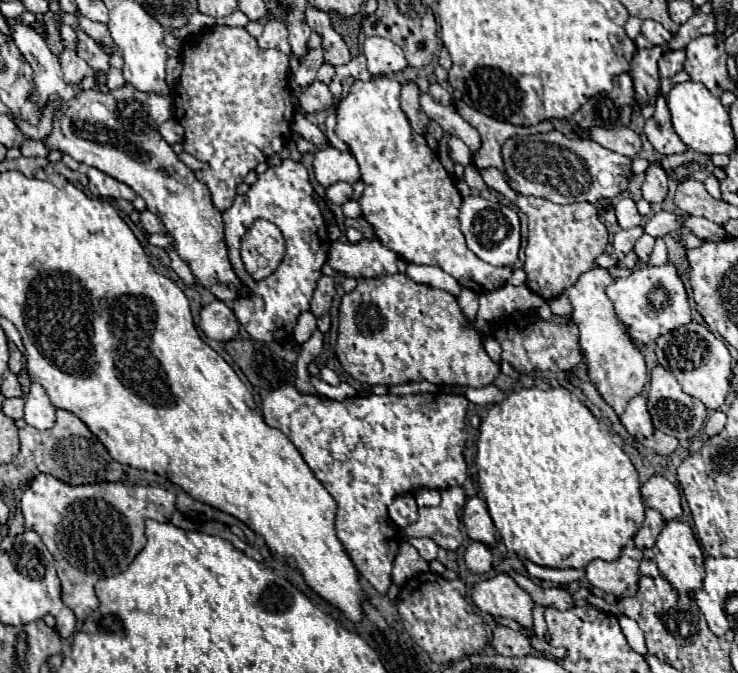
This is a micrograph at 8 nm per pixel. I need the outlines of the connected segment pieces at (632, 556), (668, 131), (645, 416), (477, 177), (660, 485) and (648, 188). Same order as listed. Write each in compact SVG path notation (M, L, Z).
M624 547L622 557L618 561L602 561L594 559L586 567L588 581L604 593L612 593L614 597L634 597L638 593L640 571L638 565L642 561L642 551L638 547Z
M660 93L656 99L656 111L654 115L646 121L644 125L644 133L648 137L648 141L652 143L652 147L658 153L664 155L674 155L674 153L684 153L686 145L682 143L682 139L676 135L674 127L672 127L672 119L670 119L670 109L666 103L666 97Z
M634 397L626 411L620 415L622 419L622 425L624 429L632 435L632 437L652 437L654 435L654 425L652 425L652 419L650 419L650 413L646 409L646 399L644 397Z
M468 165L464 169L464 183L470 187L470 189L478 189L478 191L486 191L486 183L482 181L482 175L478 173L478 169L474 165Z
M654 475L642 485L642 499L644 499L644 505L648 505L650 509L656 509L664 521L682 517L680 493L662 475Z
M654 163L646 171L646 181L642 185L642 197L648 203L662 203L668 193L668 179L660 163Z

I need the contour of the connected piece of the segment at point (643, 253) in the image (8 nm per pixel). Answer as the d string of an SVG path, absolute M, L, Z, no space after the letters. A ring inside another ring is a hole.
M646 233L634 243L634 253L638 255L638 261L642 261L642 263L648 261L652 249L654 249L654 237L650 237L650 235L646 235Z

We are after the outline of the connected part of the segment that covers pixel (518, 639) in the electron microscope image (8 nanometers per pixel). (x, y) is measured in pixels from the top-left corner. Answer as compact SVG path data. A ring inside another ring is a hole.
M498 625L492 631L492 647L496 649L496 653L500 655L514 655L514 657L522 657L522 655L532 655L536 653L534 647L530 645L528 637L524 637L520 631L514 631L510 627L502 627Z

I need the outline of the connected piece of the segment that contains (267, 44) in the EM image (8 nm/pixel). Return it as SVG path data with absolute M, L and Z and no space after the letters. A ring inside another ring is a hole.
M266 21L262 35L258 37L258 45L262 49L280 49L282 53L290 53L290 43L288 43L288 31L286 25L282 21Z

